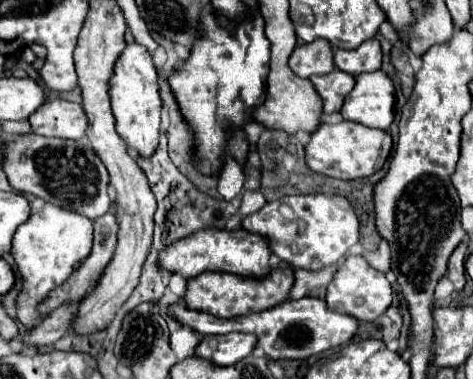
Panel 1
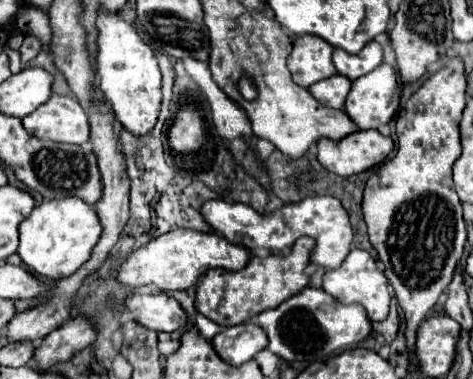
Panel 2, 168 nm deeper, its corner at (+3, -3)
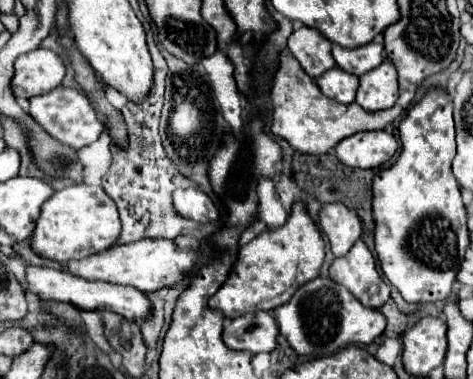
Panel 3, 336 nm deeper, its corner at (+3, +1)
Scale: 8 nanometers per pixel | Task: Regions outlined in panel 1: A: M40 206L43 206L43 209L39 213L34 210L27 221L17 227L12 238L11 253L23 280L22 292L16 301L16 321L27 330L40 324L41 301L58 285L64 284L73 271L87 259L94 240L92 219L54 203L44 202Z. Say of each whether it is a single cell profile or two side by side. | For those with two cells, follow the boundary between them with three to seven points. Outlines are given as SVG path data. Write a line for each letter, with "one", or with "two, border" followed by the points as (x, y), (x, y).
A: one

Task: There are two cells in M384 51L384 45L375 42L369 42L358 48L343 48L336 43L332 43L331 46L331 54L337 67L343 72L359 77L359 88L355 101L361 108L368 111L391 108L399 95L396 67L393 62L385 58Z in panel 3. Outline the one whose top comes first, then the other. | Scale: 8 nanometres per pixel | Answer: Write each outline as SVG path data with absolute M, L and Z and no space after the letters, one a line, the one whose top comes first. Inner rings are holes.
M369 42L358 48L343 48L332 43L331 54L338 68L354 76L362 76L378 67L384 59L384 45Z
M384 57L378 67L359 76L355 101L365 110L377 111L391 108L398 95L396 67L393 62Z

